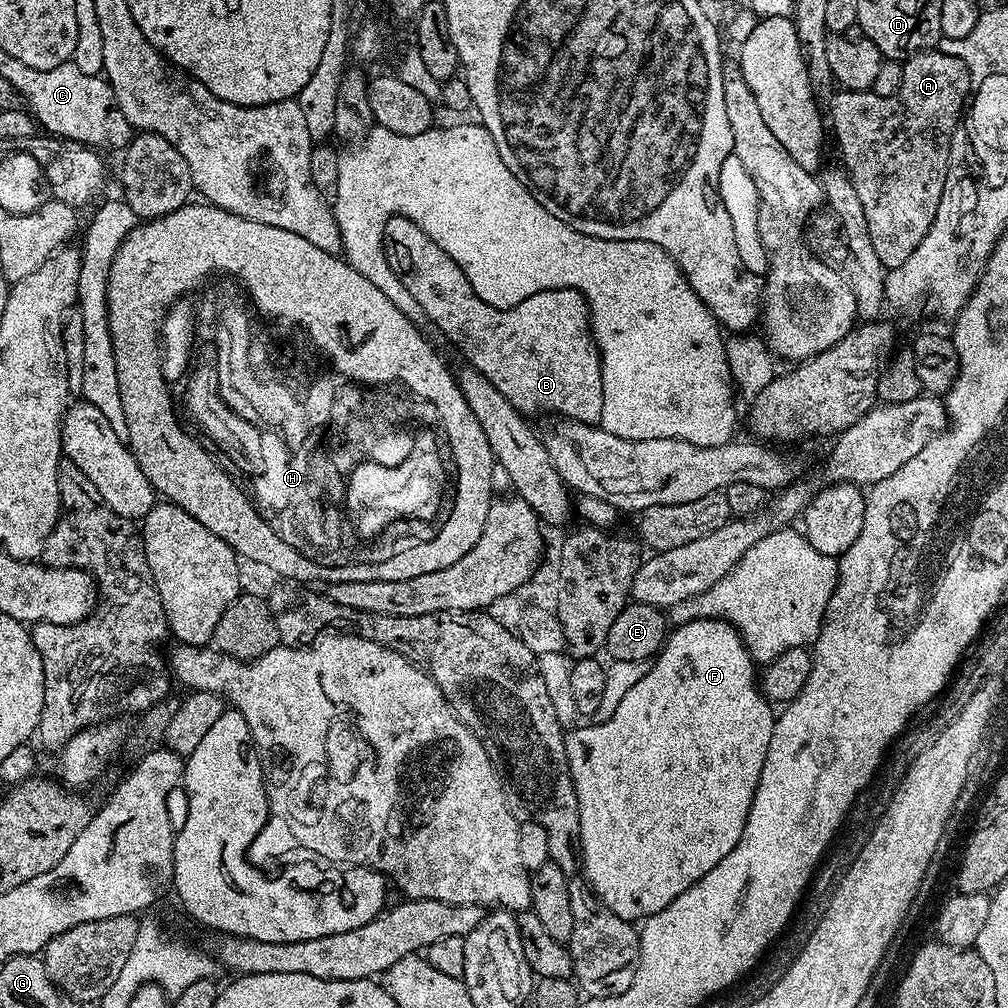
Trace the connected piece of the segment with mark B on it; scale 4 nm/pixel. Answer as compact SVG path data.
M392 216L386 222L384 227L384 253L386 254L386 262L390 262L390 270L394 270L394 274L398 274L402 286L406 286L406 290L414 298L414 302L418 302L418 306L422 306L425 317L429 321L432 319L433 326L465 356L466 359L464 360L474 370L478 370L482 375L485 375L519 412L523 414L529 414L529 412L556 412L552 414L565 420L576 420L578 423L599 425L602 418L602 386L604 385L602 382L602 370L600 369L600 351L596 349L596 342L592 339L588 301L585 300L582 293L573 288L555 288L554 290L542 290L538 294L518 302L518 306L513 308L495 308L490 306L486 302L482 302L482 298L478 298L478 294L474 294L474 290L470 286L466 274L462 274L458 262L454 262L454 258L450 258L450 254L446 254L446 250L442 250L442 246L438 246L438 242L431 240L418 225L410 222L404 216Z

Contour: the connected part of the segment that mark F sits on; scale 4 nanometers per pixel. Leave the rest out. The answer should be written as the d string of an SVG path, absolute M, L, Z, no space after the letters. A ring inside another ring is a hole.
M691 620L685 624L675 625L667 633L663 648L649 663L648 672L642 674L642 679L622 697L622 702L618 702L618 706L605 715L602 723L585 724L585 728L573 727L564 738L566 762L570 766L574 790L578 794L580 819L578 856L584 859L584 876L588 879L589 886L596 891L597 898L601 900L599 903L614 914L618 914L618 918L643 922L649 916L666 910L666 906L670 906L674 898L678 898L680 894L690 890L694 882L710 874L710 870L714 870L714 866L718 866L718 862L722 862L722 858L726 858L726 854L730 854L730 850L738 846L738 838L742 838L742 830L750 814L754 790L758 790L762 762L766 762L770 734L776 725L774 708L761 692L757 665L739 632L725 620Z

